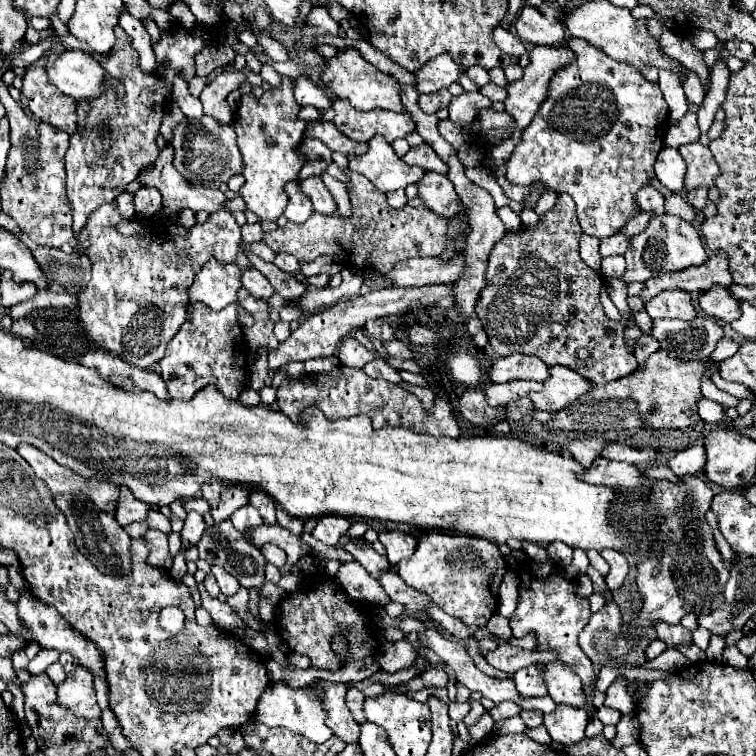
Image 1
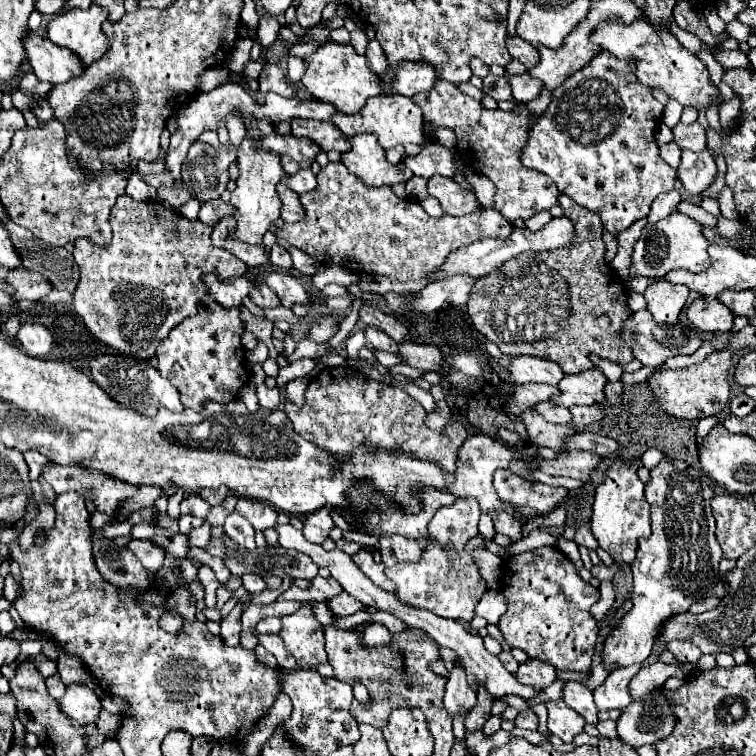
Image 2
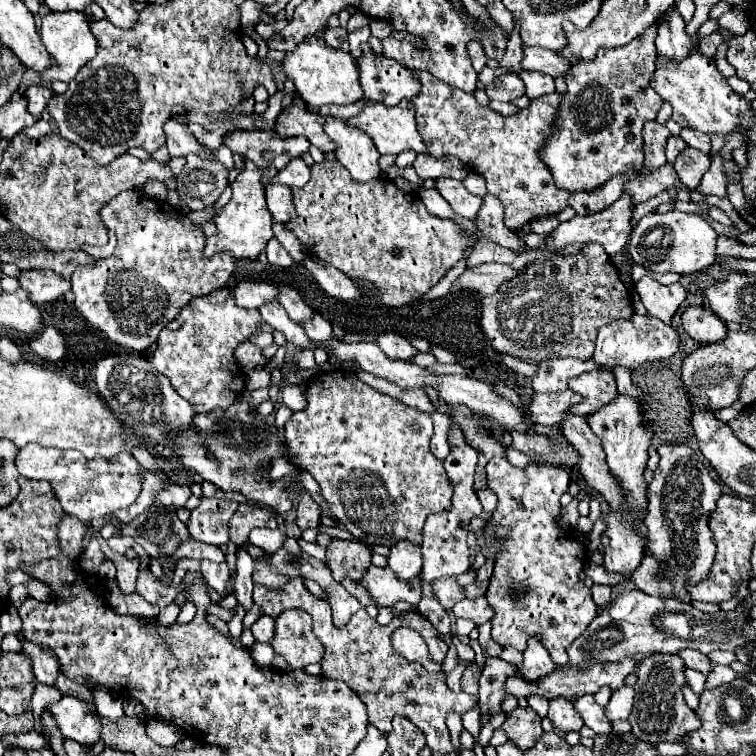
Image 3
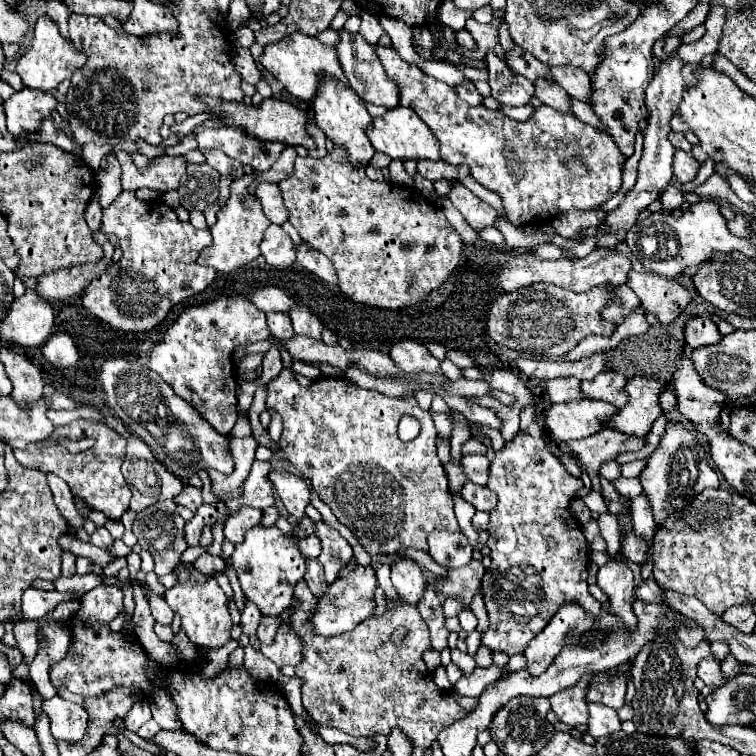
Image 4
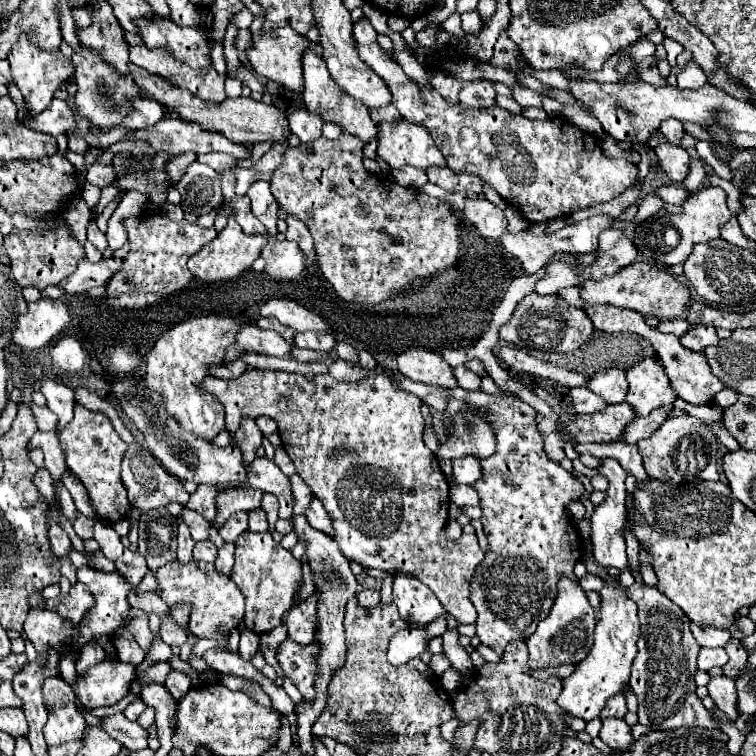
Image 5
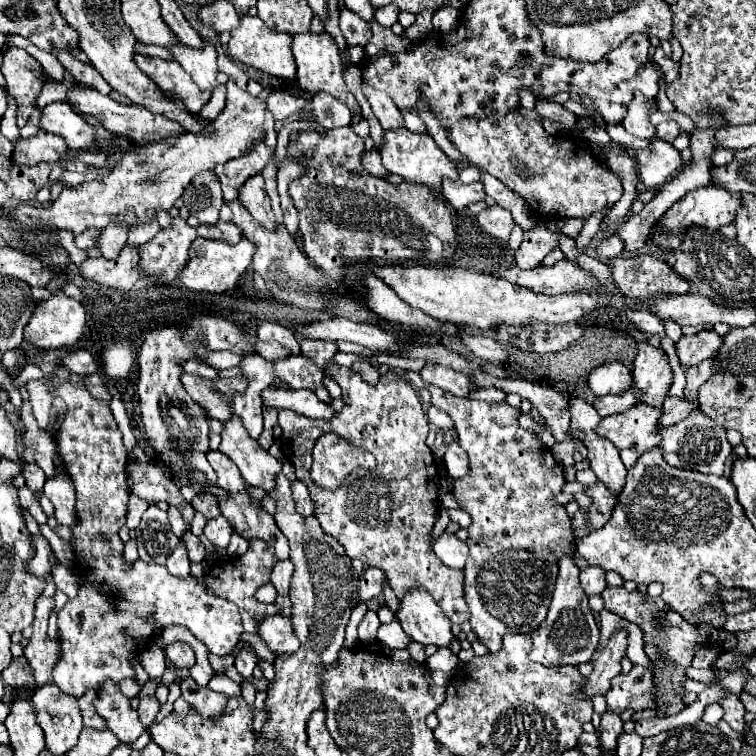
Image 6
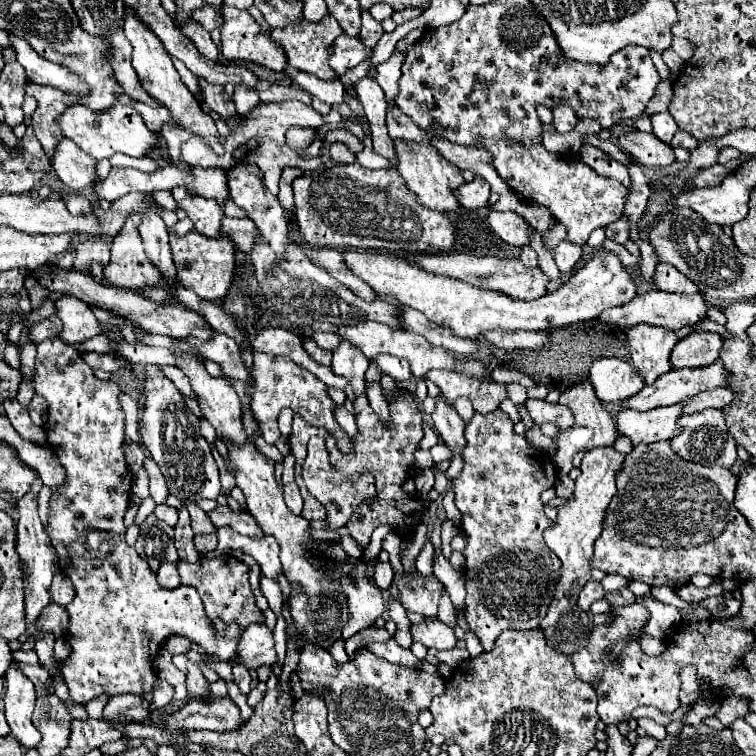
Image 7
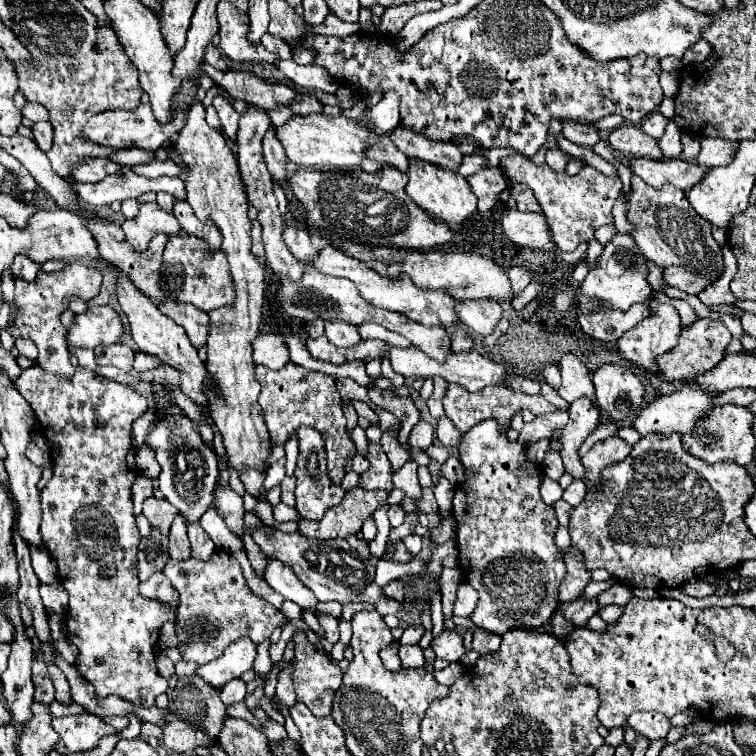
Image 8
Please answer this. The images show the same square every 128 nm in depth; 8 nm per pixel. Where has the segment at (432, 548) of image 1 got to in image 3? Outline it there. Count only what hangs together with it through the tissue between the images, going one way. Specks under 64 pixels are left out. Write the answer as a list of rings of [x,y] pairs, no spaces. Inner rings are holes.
[[[368,566],[360,580],[356,580],[370,596],[376,606],[392,606],[398,600],[406,600],[412,606],[420,600],[420,578],[412,582],[412,586],[404,586],[404,582],[396,582],[396,576],[388,568]],[[440,578],[434,582],[434,588],[436,588],[436,598],[446,610],[452,610],[452,606],[464,598],[464,592],[454,578]]]

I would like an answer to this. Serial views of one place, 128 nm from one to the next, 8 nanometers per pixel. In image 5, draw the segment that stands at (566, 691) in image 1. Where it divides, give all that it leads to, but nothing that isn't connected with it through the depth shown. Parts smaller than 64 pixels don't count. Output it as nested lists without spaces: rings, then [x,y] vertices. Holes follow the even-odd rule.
[[[606,718],[602,720],[602,730],[600,730],[600,738],[614,750],[618,752],[628,752],[632,750],[634,744],[634,736],[630,726],[624,720],[618,718]]]

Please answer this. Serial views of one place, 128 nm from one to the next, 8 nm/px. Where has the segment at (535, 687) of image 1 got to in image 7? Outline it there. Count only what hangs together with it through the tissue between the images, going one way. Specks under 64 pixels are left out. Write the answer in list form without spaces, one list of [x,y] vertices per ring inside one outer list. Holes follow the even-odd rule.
[[[600,446],[600,448],[592,448],[590,452],[586,452],[586,456],[582,458],[582,466],[580,466],[582,474],[576,478],[574,500],[566,502],[558,510],[558,520],[544,532],[546,546],[562,562],[562,574],[556,584],[552,606],[548,608],[548,614],[540,622],[540,630],[544,632],[548,642],[552,642],[552,646],[556,646],[556,650],[560,650],[568,656],[572,656],[576,650],[580,650],[580,646],[588,644],[588,634],[592,630],[590,616],[586,612],[582,612],[576,606],[576,602],[578,602],[580,590],[590,580],[590,570],[592,570],[590,562],[594,556],[594,542],[602,532],[602,520],[604,520],[606,508],[608,508],[612,496],[616,494],[614,474],[616,474],[616,470],[620,470],[622,462],[624,462],[624,454],[616,452],[612,446]]]

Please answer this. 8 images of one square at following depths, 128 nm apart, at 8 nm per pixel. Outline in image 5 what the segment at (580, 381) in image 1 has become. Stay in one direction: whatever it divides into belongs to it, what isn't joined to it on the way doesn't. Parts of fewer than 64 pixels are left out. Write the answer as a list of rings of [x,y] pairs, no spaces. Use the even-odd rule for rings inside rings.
[[[608,368],[608,370],[600,370],[596,372],[590,380],[588,380],[588,388],[596,394],[600,394],[606,402],[610,404],[620,404],[626,398],[628,392],[628,382],[624,376],[624,370],[620,368]]]

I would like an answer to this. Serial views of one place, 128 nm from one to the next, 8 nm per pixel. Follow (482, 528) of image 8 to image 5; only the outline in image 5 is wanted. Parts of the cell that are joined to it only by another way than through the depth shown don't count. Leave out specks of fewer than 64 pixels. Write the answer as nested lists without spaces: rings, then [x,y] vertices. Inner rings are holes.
[[[464,388],[450,390],[450,392],[448,392],[448,400],[452,400],[452,398],[466,402],[466,410],[468,410],[468,412],[472,412],[472,414],[478,416],[478,418],[484,418],[484,420],[488,422],[488,426],[492,428],[494,438],[496,438],[496,452],[494,452],[492,456],[480,460],[482,478],[480,478],[480,482],[474,482],[474,484],[472,484],[472,488],[474,488],[474,490],[478,492],[478,496],[480,496],[480,508],[482,508],[482,518],[480,518],[480,522],[482,522],[482,530],[484,530],[484,534],[486,534],[486,538],[488,538],[488,552],[486,552],[484,560],[480,562],[480,566],[476,566],[474,576],[472,576],[472,580],[470,580],[470,600],[472,600],[474,608],[478,610],[476,634],[478,634],[480,642],[482,642],[484,646],[492,648],[498,656],[502,656],[508,642],[512,642],[512,640],[526,640],[526,638],[536,630],[538,622],[542,622],[542,620],[548,616],[548,612],[550,612],[550,608],[552,608],[552,604],[554,604],[554,598],[556,598],[556,584],[558,584],[560,576],[574,576],[574,574],[572,574],[574,564],[576,564],[576,562],[580,560],[580,556],[582,556],[582,540],[580,540],[578,530],[572,526],[572,520],[570,520],[570,516],[568,516],[568,512],[566,512],[566,506],[568,506],[570,502],[574,502],[574,500],[580,500],[580,498],[582,498],[584,486],[582,486],[578,480],[574,480],[572,474],[566,472],[558,462],[554,462],[554,460],[550,460],[550,458],[546,456],[544,444],[542,444],[542,436],[540,436],[538,426],[536,426],[536,422],[534,422],[536,410],[534,410],[532,406],[528,406],[528,404],[522,402],[520,398],[490,396],[490,394],[484,394],[484,392],[480,392],[480,390],[478,390],[478,392],[468,392],[468,390],[464,390]]]

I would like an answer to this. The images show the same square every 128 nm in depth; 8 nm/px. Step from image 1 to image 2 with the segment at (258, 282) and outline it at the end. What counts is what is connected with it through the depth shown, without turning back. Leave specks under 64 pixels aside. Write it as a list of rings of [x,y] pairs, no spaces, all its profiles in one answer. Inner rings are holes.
[[[260,284],[258,290],[252,290],[250,298],[262,310],[272,310],[272,308],[278,308],[280,306],[280,300],[276,298],[276,294],[272,294],[272,290],[268,290],[268,286],[264,286],[264,284]]]

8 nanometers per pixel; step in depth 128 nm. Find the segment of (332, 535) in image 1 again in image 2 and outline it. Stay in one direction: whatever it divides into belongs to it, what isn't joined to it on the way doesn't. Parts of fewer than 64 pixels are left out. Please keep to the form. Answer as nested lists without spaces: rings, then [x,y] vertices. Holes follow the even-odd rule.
[[[320,508],[320,510],[304,516],[302,534],[304,534],[306,540],[310,540],[314,544],[322,544],[328,538],[328,532],[330,532],[332,526],[334,526],[334,522],[332,522],[328,510]]]

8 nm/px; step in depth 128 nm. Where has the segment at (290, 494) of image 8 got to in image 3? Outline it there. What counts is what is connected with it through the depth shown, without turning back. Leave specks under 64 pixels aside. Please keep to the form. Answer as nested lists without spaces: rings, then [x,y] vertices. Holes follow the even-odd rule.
[[[332,538],[326,548],[326,564],[332,570],[336,582],[342,582],[344,578],[360,578],[360,574],[368,568],[370,558],[370,548],[356,540],[350,542],[342,538]]]

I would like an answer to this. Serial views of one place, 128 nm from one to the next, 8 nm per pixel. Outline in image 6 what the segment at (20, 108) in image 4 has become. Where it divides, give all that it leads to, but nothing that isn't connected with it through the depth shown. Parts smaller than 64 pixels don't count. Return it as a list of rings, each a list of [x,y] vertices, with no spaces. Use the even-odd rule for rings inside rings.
[[[52,102],[42,110],[42,130],[58,134],[74,152],[108,152],[116,146],[118,136],[104,128],[90,126],[66,102]]]

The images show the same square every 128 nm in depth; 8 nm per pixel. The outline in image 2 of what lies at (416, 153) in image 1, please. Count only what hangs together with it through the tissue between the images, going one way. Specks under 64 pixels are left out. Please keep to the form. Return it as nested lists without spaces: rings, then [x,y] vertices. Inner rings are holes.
[[[428,142],[418,156],[404,158],[404,164],[412,174],[432,178],[434,174],[454,178],[458,174],[458,162],[454,158],[454,152],[440,142]]]

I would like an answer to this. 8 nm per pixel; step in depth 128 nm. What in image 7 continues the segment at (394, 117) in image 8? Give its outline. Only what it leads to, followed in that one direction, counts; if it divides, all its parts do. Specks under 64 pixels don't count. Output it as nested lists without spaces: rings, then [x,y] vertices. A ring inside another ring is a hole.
[[[394,50],[392,56],[378,64],[378,84],[382,86],[384,94],[386,94],[386,104],[388,104],[388,110],[392,106],[396,106],[396,96],[398,96],[398,78],[400,78],[400,66],[404,64],[404,58],[406,58],[408,52],[402,52],[402,50]]]

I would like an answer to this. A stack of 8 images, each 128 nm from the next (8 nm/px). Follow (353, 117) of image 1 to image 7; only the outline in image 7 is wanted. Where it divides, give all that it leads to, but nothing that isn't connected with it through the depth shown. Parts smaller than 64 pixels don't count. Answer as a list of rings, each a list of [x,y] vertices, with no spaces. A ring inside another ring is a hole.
[[[396,142],[396,152],[398,152],[398,172],[402,174],[406,186],[410,192],[416,194],[418,204],[436,210],[436,212],[452,212],[460,208],[460,202],[456,202],[454,190],[464,184],[462,172],[450,164],[436,148],[432,146],[412,146],[408,142]]]

